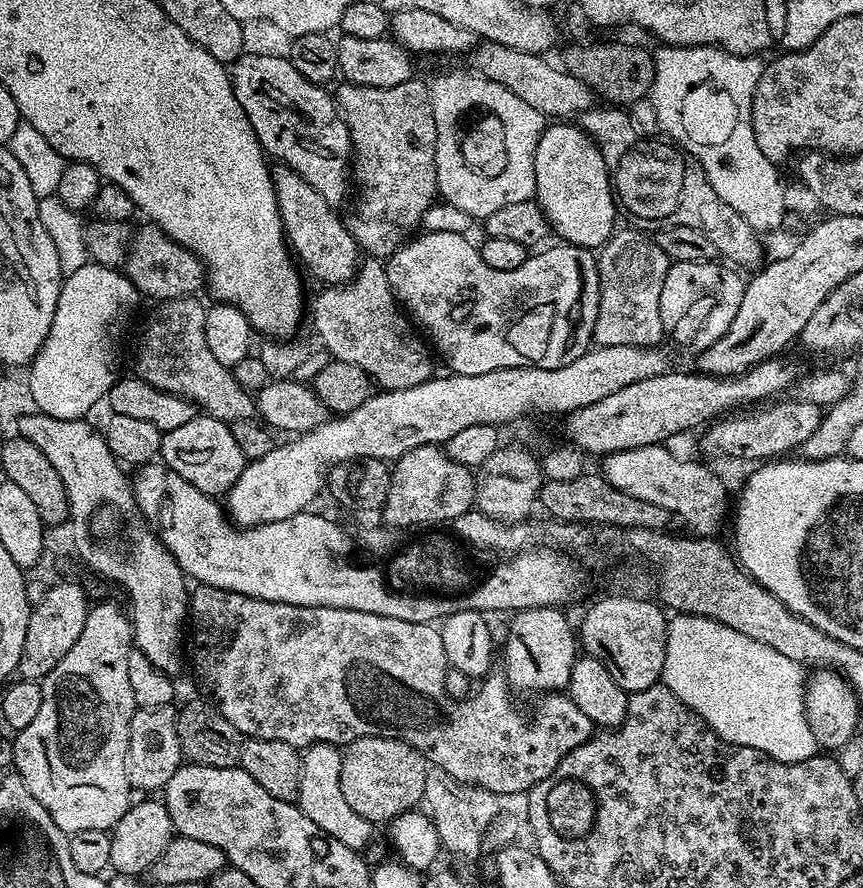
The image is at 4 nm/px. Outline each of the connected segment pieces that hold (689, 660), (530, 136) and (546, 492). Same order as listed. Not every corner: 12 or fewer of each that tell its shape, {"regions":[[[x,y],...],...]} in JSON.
{"regions":[[[669,619],[662,683],[728,744],[817,755],[805,669]],[[475,71],[431,81],[439,199],[536,194],[546,118]],[[583,474],[540,490],[560,522],[664,530],[670,514]]]}

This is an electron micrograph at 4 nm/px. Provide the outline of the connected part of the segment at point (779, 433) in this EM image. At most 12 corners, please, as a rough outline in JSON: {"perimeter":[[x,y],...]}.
{"perimeter":[[817,404],[728,414],[707,425],[701,450],[767,462],[818,430]]}

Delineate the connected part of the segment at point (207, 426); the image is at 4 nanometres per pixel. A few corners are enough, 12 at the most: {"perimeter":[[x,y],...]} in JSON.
{"perimeter":[[203,414],[161,435],[159,459],[223,497],[246,463],[231,427]]}

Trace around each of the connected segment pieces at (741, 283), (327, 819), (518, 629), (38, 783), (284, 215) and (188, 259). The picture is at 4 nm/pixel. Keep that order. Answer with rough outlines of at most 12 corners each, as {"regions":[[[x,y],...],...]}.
{"regions":[[[710,260],[668,265],[667,339],[705,352],[738,314],[746,283]],[[312,744],[300,762],[298,807],[330,838],[357,850],[374,824],[339,785],[341,749]],[[559,607],[511,617],[508,687],[567,689],[578,636]],[[89,607],[11,741],[54,826],[108,832],[126,778],[129,613]],[[273,167],[295,259],[321,280],[356,277],[362,249],[306,178]],[[158,225],[135,229],[122,271],[155,302],[199,293],[204,263]]]}

